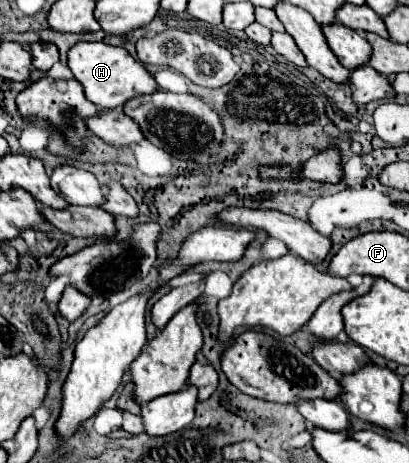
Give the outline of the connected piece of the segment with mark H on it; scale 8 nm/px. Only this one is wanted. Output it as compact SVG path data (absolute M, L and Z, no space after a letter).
M75 43L67 53L67 65L75 79L83 85L85 97L99 109L123 107L131 97L147 95L157 91L155 79L147 73L143 63L135 61L123 47L113 47L107 43Z

